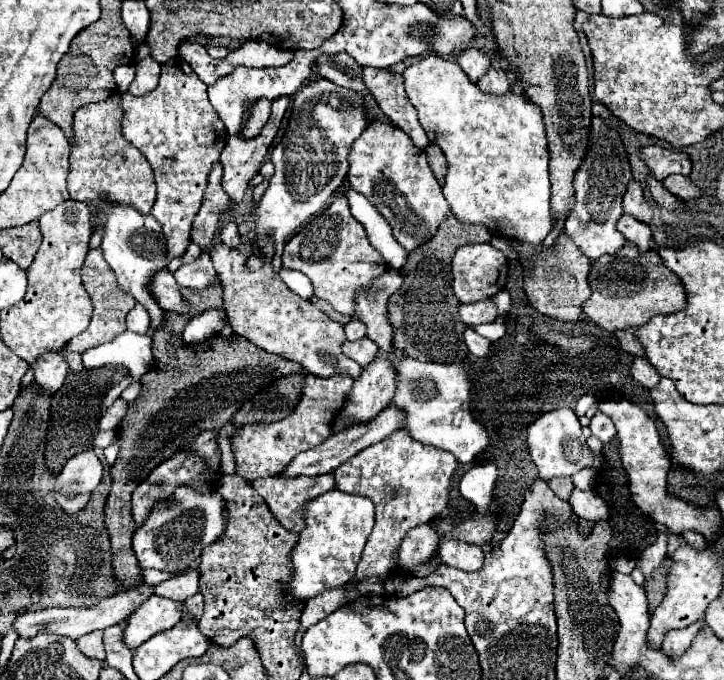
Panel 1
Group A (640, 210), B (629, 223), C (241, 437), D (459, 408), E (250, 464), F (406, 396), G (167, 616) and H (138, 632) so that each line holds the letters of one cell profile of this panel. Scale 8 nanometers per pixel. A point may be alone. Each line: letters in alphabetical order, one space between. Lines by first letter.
A
B
C E
D F
G H

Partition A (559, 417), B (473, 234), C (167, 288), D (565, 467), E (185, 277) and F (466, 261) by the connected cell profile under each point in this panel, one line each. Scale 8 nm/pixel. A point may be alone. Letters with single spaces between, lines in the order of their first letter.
A D
B
C
E
F

